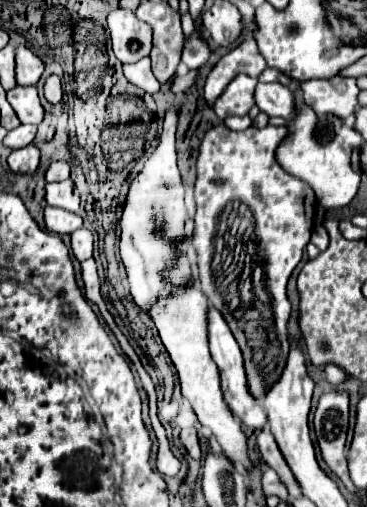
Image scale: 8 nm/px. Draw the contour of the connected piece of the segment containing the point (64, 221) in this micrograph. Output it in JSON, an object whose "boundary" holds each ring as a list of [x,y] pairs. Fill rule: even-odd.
{"boundary":[[[47,206],[45,208],[45,228],[55,234],[71,234],[73,230],[81,228],[83,220],[79,214]]]}

